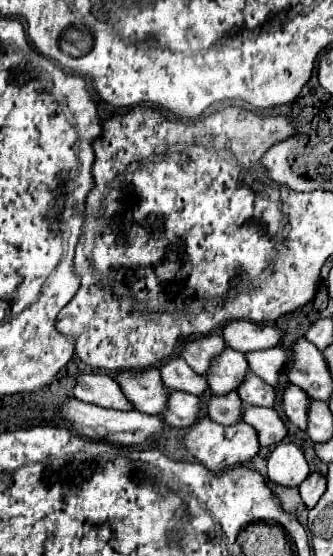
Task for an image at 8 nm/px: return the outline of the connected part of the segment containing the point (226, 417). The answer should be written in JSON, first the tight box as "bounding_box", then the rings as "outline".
{"bounding_box":[208,391,242,425],"outline":[[[236,391],[228,395],[212,395],[208,401],[208,417],[220,425],[232,425],[240,421],[242,415],[242,401]]]}

